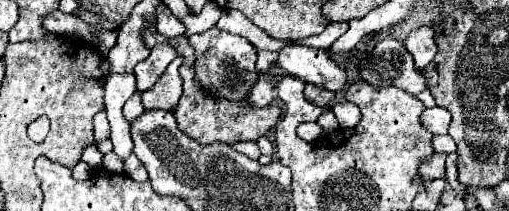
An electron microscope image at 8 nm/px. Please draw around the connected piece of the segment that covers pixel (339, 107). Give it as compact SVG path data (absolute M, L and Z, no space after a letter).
M339 102L331 110L335 112L335 118L339 120L341 130L351 130L361 122L361 110L353 102Z

